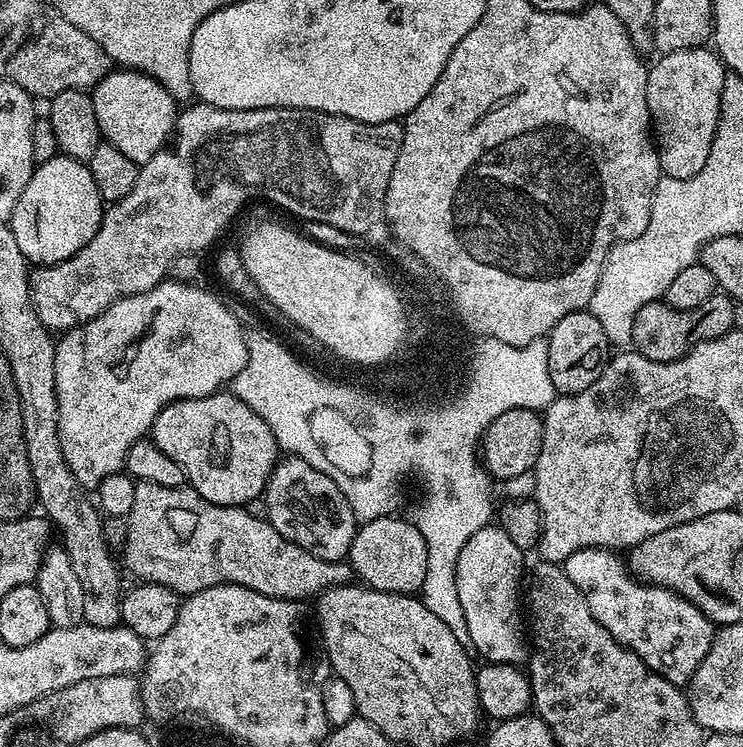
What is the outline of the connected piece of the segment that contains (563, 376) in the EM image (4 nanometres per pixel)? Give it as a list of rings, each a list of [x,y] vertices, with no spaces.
[[[581,310],[566,314],[566,318],[562,318],[553,326],[546,339],[550,382],[556,387],[559,395],[578,394],[600,377],[600,372],[603,370],[606,357],[610,352],[610,345],[606,338],[606,332],[602,330],[598,318],[594,318],[592,312]]]

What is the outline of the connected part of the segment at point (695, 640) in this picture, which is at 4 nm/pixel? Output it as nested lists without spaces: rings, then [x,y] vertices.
[[[579,548],[563,561],[562,567],[579,590],[590,614],[647,668],[664,674],[675,664],[689,664],[689,669],[695,670],[712,645],[712,621],[669,588],[658,588],[633,578],[615,556],[606,548]]]

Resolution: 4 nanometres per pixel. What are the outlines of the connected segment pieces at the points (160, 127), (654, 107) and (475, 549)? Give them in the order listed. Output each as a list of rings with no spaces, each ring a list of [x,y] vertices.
[[[113,70],[96,83],[90,95],[94,102],[94,115],[98,117],[101,137],[107,143],[118,146],[118,150],[122,150],[122,154],[126,154],[126,158],[133,160],[136,165],[150,162],[150,158],[154,158],[154,154],[158,154],[158,150],[169,143],[176,127],[178,104],[168,93],[167,87],[153,76],[145,75],[140,70]]]
[[[711,47],[691,48],[686,53],[686,58],[660,58],[656,65],[648,68],[648,81],[646,82],[646,106],[648,107],[648,115],[652,118],[652,127],[654,129],[654,143],[657,152],[660,154],[660,170],[661,173],[670,178],[690,178],[694,174],[698,174],[702,170],[702,166],[706,166],[706,158],[710,158],[710,146],[716,137],[716,127],[718,126],[718,118],[720,117],[720,103],[722,102],[722,86],[726,75],[726,65],[719,55]]]
[[[485,523],[474,533],[462,548],[458,556],[455,584],[458,586],[458,596],[455,601],[460,605],[460,612],[468,624],[477,624],[480,628],[512,628],[516,624],[516,591],[521,591],[522,577],[526,572],[526,559],[521,545],[516,544],[514,538],[504,527]]]

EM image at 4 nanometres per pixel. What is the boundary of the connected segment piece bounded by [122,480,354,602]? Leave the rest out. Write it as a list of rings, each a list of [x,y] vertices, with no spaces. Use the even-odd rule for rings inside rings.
[[[141,480],[137,483],[136,493],[134,494],[134,506],[130,510],[130,514],[126,517],[128,532],[125,534],[124,547],[122,555],[124,555],[124,564],[137,577],[137,581],[145,584],[161,584],[167,588],[173,588],[178,594],[191,594],[200,592],[203,588],[216,586],[218,584],[237,584],[238,586],[246,586],[250,590],[254,590],[258,594],[266,594],[267,596],[276,596],[280,600],[303,601],[303,596],[319,597],[321,592],[326,592],[330,588],[340,588],[343,584],[353,583],[354,573],[351,563],[344,560],[323,560],[314,554],[310,554],[306,550],[302,550],[294,542],[290,542],[286,538],[282,538],[282,534],[278,534],[278,530],[274,530],[274,526],[269,524],[263,515],[255,516],[254,513],[248,512],[244,506],[222,506],[207,500],[199,495],[196,489],[191,486],[177,486],[174,484],[160,484],[156,480]]]

